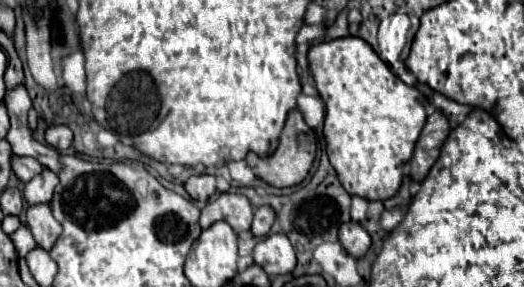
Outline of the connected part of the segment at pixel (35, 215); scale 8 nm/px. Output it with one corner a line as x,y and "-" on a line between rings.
48,204
30,206
28,212
26,212
26,222
28,222
28,226
30,226
32,234
34,234
34,240
44,250
50,250
52,244
56,242
56,238
62,232
62,226
52,216
52,210
50,210

